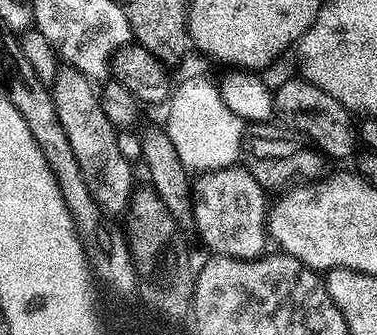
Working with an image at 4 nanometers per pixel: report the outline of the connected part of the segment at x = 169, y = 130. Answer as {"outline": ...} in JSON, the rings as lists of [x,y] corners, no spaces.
{"outline":[[[190,76],[173,87],[167,102],[164,131],[187,171],[202,173],[233,167],[243,153],[246,124],[222,101],[219,85],[204,76]]]}

